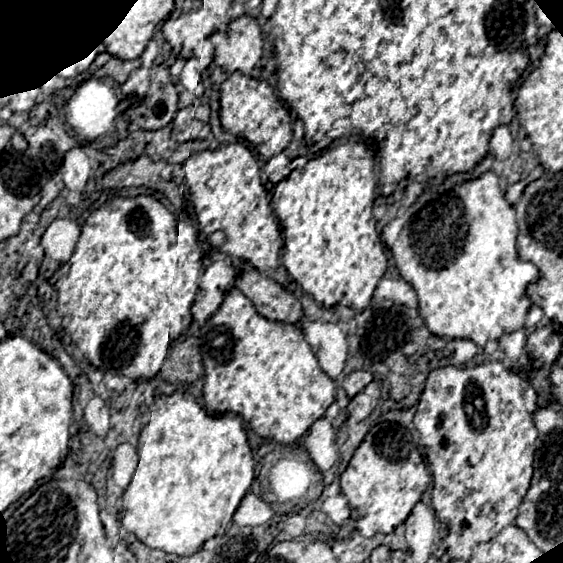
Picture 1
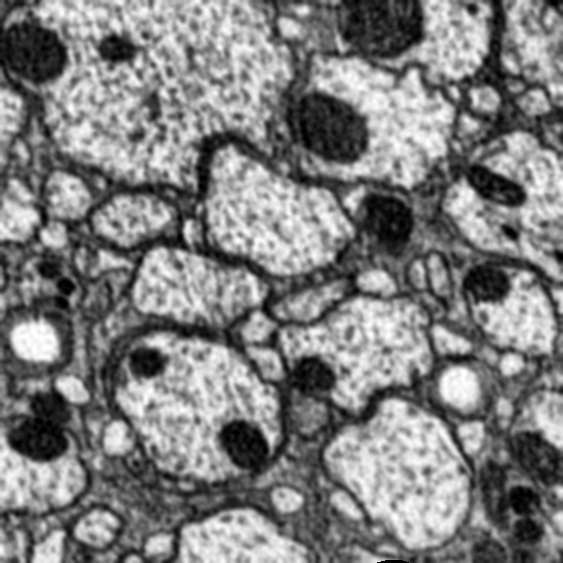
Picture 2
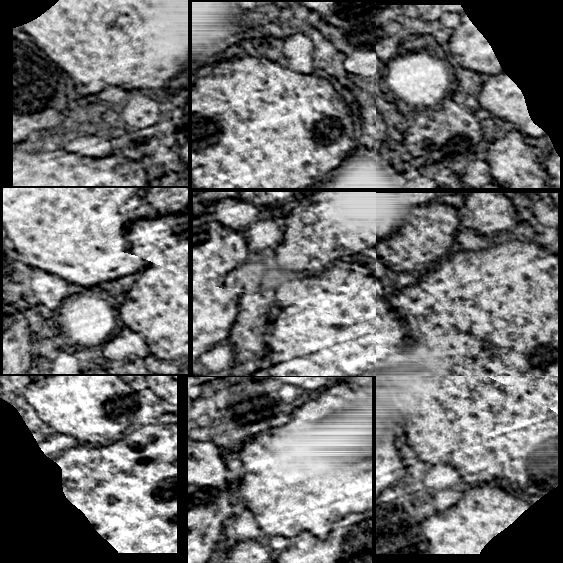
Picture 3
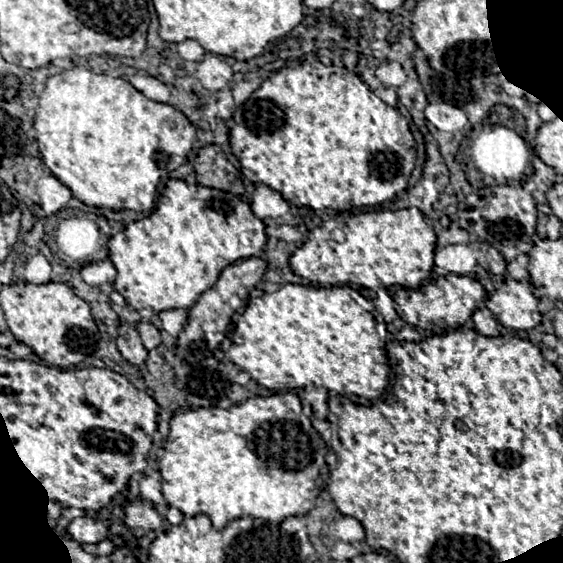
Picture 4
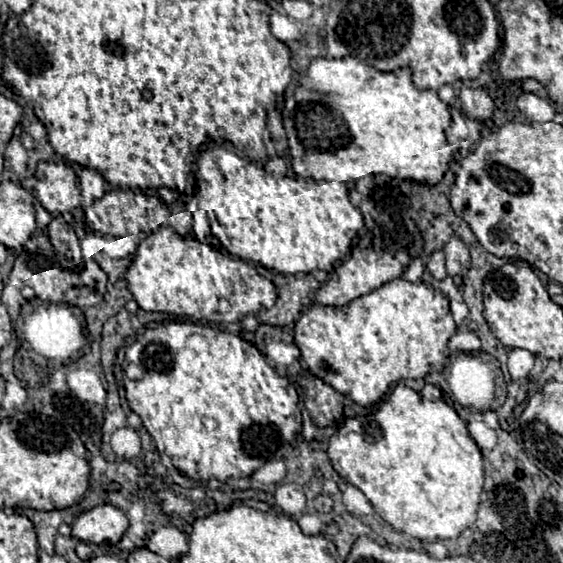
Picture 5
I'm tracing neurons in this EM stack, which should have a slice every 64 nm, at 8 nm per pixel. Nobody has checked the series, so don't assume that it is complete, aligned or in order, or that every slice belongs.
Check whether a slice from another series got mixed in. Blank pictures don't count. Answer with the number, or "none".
none

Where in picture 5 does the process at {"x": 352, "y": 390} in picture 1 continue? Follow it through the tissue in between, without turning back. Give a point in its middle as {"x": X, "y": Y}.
{"x": 436, "y": 263}

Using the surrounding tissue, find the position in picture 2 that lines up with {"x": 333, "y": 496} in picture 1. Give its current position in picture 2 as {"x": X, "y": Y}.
{"x": 499, "y": 359}

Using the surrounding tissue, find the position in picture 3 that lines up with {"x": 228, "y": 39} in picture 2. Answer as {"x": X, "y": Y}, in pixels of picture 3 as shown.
{"x": 483, "y": 426}

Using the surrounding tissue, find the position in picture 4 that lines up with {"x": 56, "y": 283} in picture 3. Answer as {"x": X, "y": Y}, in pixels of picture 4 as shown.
{"x": 62, "y": 190}

